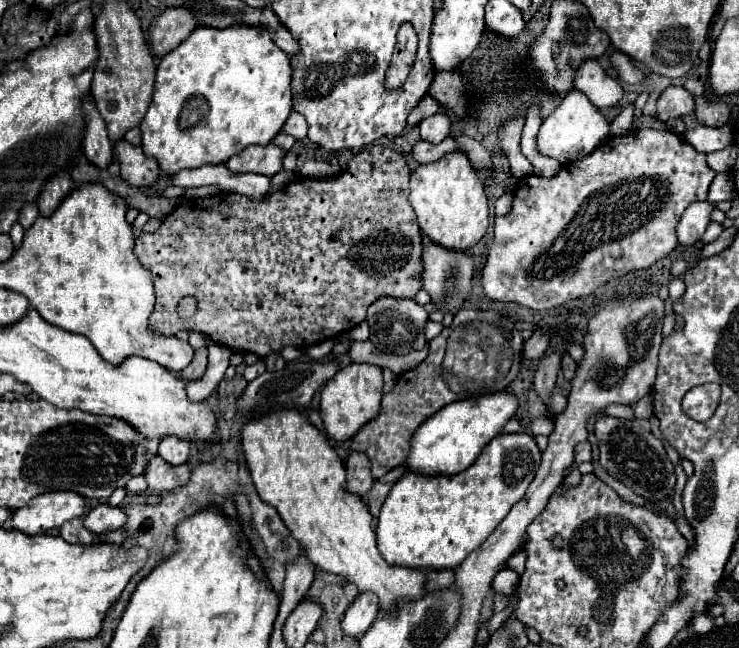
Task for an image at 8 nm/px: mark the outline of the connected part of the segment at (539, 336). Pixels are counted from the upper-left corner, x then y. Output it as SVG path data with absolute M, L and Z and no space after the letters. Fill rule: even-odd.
M541 332L533 334L529 340L523 342L523 360L535 360L535 358L541 358L543 352L547 350L547 344L549 344L549 336Z

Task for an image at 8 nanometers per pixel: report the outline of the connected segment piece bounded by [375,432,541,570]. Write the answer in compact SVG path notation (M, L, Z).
M499 434L485 446L485 454L477 458L465 472L453 476L431 476L419 472L407 472L393 484L381 514L377 518L377 548L391 566L419 568L419 570L455 570L473 550L477 550L487 536L499 526L509 514L511 506L523 498L529 484L533 482L541 462L541 450L531 434Z

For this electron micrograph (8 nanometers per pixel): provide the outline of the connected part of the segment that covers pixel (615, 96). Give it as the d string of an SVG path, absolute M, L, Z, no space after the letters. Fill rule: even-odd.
M587 58L579 64L577 76L573 78L575 88L597 106L597 108L609 108L615 106L623 98L623 88L617 80L609 78L599 62L595 58Z

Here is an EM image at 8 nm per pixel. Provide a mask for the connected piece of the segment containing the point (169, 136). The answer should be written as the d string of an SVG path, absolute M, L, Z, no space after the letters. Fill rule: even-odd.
M231 26L231 28L195 28L187 40L183 40L175 50L171 50L169 54L165 54L157 66L157 74L155 74L155 88L153 88L153 98L151 98L151 106L141 122L141 150L143 154L147 154L149 158L155 158L159 168L165 174L175 174L183 168L199 168L203 164L225 164L233 154L241 152L245 146L251 144L269 144L275 134L281 130L281 126L285 124L287 116L291 114L291 64L289 64L289 56L287 52L279 50L269 34L265 30L259 28L249 28L249 26Z

